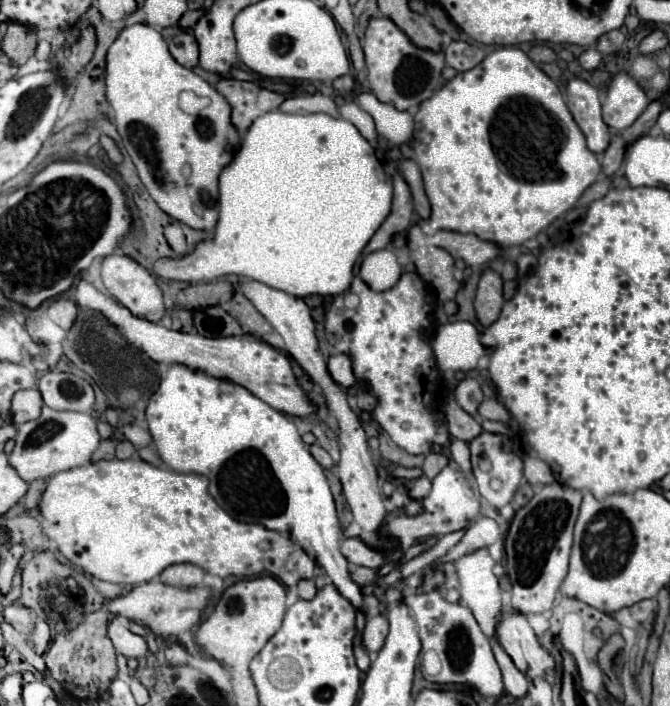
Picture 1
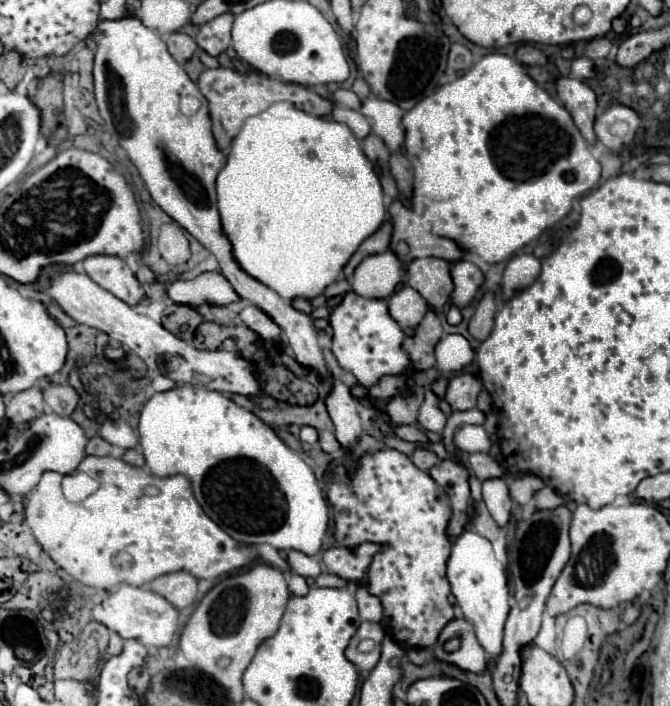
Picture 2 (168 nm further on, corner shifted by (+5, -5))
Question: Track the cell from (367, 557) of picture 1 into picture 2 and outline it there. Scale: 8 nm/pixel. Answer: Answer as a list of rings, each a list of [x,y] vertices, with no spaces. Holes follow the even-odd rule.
[[[363,543],[361,547],[349,551],[345,547],[331,547],[323,551],[321,561],[329,569],[329,573],[339,575],[345,581],[361,581],[365,577],[365,569],[371,563],[371,557],[379,551],[379,545]]]

